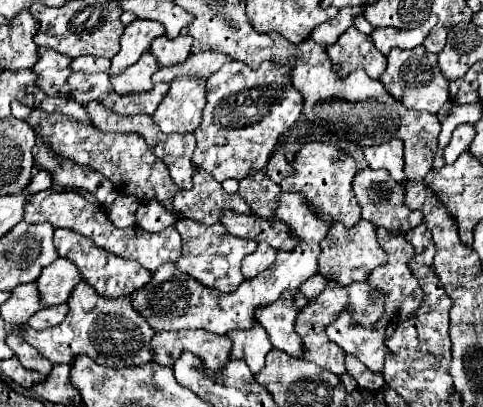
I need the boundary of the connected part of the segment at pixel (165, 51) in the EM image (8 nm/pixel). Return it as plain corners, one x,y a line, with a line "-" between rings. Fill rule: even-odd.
179,35
173,41
167,41
167,37
157,37
157,39
153,39
149,51
155,55
159,67
183,63
191,51
191,37

